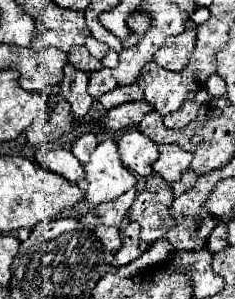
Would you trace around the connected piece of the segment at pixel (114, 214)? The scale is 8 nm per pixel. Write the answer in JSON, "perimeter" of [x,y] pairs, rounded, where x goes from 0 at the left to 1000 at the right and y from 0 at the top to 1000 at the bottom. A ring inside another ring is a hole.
{"perimeter":[[[579,629],[545,635],[536,649],[519,649],[511,662],[477,669],[477,676],[443,676],[434,689],[409,689],[391,709],[374,709],[366,722],[340,729],[340,742],[374,763],[409,763],[426,749],[460,749],[460,756],[511,756],[511,742],[528,736],[528,722],[545,716],[562,676],[579,662]]]}

